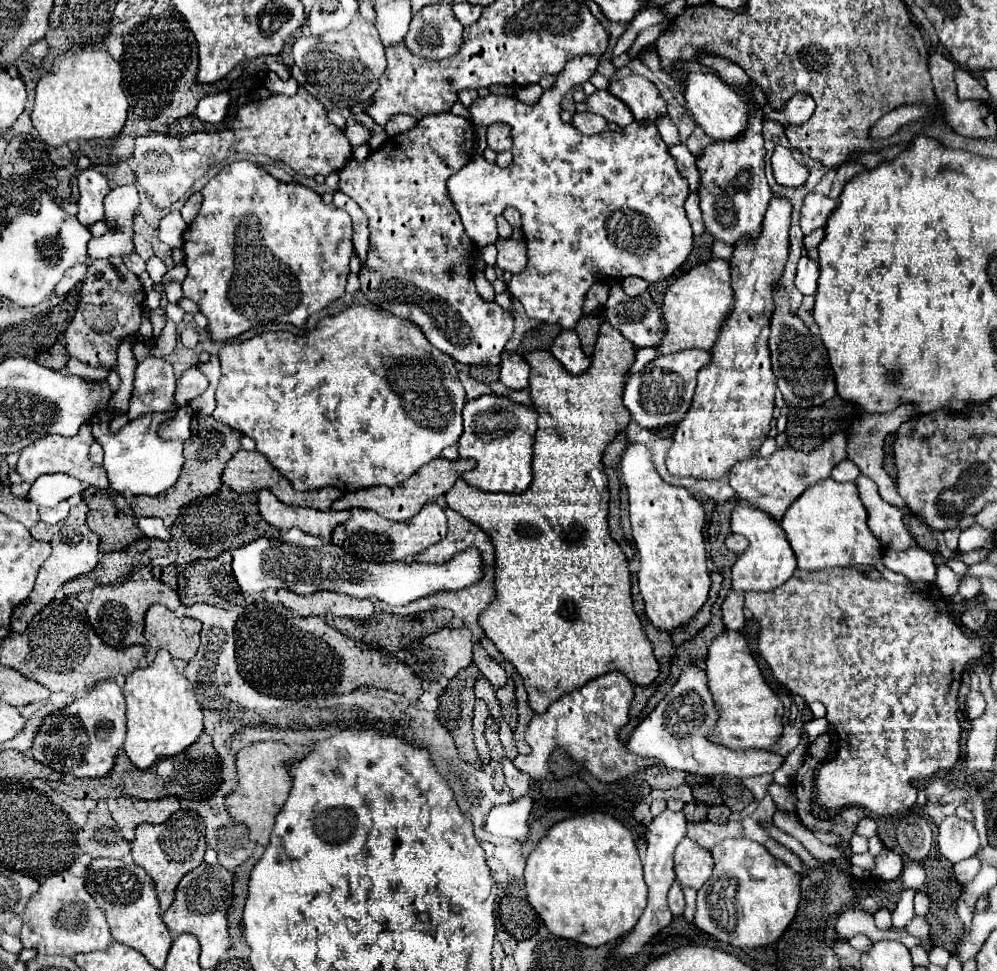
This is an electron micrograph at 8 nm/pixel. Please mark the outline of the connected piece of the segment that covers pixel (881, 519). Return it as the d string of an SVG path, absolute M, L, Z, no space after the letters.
M859 475L855 485L857 485L859 497L869 513L867 525L869 525L871 533L881 541L881 545L885 549L893 549L893 551L907 551L907 549L917 547L907 525L903 523L901 511L881 499L877 485L871 479L867 479L865 475Z

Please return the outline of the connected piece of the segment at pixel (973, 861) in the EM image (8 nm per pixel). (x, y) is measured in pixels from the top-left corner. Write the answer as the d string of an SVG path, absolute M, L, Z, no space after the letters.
M977 857L959 861L959 863L955 865L955 877L957 877L957 881L963 883L963 885L967 885L969 881L973 881L973 877L975 877L977 871L979 871L979 867L981 867L981 863L979 863Z

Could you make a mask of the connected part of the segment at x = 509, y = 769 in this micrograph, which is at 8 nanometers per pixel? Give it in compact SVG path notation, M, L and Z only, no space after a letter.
M511 759L503 761L503 771L505 771L505 777L507 777L507 785L511 787L515 799L521 797L521 795L525 795L527 789L529 789L529 777L527 777L523 771L519 771L519 769L513 765Z

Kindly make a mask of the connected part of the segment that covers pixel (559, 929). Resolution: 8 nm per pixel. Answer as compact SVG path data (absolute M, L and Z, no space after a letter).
M599 811L575 814L545 833L527 857L525 887L527 901L553 935L587 947L627 935L647 905L643 865L631 831Z

